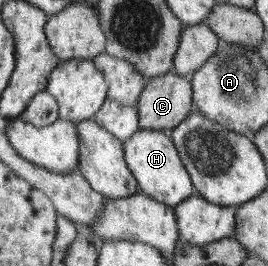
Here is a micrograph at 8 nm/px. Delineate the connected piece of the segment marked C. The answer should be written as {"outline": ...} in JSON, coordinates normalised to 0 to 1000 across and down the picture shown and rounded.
{"outline":[[[653,267],[545,305],[534,353],[519,372],[519,470],[537,489],[642,492],[664,477],[720,417],[716,312],[709,289],[672,286]]]}

